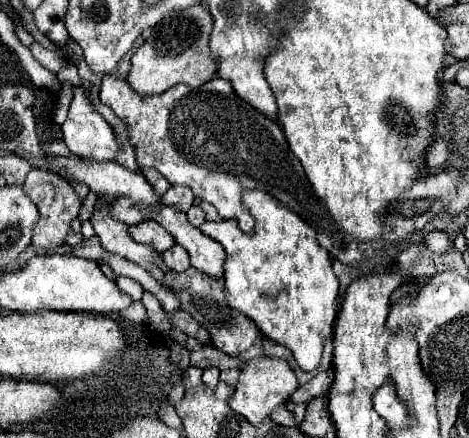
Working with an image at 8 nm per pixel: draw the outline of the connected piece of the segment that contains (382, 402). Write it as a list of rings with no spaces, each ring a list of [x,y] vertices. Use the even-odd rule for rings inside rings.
[[[384,383],[384,385],[372,395],[372,403],[374,403],[374,409],[378,411],[378,415],[384,417],[384,419],[404,419],[404,417],[406,417],[406,409],[404,409],[404,405],[398,401],[392,383]]]

